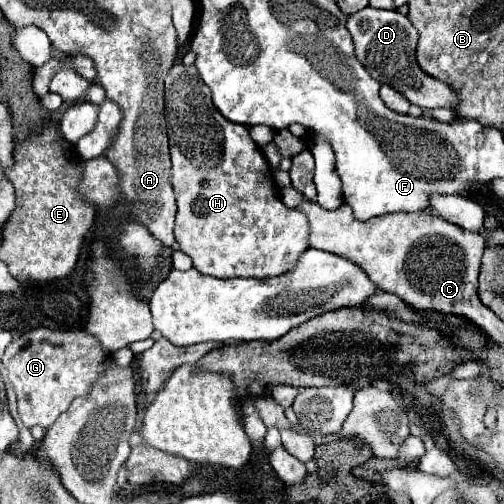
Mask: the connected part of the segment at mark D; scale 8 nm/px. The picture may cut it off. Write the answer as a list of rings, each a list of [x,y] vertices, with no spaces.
[[[367,6],[365,10],[351,14],[347,20],[347,28],[351,32],[357,60],[369,70],[369,74],[381,82],[389,84],[391,88],[399,90],[411,104],[421,108],[451,108],[455,110],[459,98],[453,88],[449,88],[445,82],[425,74],[415,58],[415,42],[419,40],[417,30],[409,22],[407,16],[403,16],[397,10],[377,10]]]

